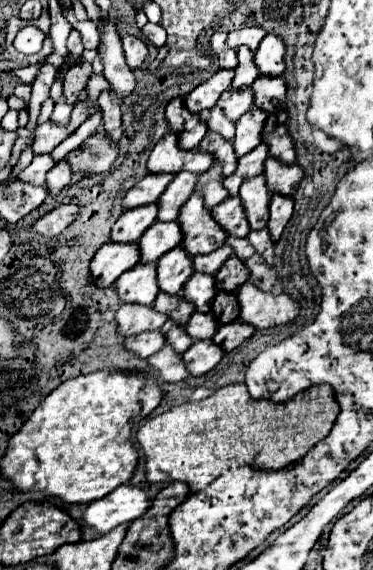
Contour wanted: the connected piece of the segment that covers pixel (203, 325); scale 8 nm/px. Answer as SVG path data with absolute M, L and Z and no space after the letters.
M194 312L192 318L188 320L188 324L184 326L186 334L192 338L192 340L206 340L206 338L212 338L212 334L216 332L218 328L218 322L212 314L200 314L200 312Z

